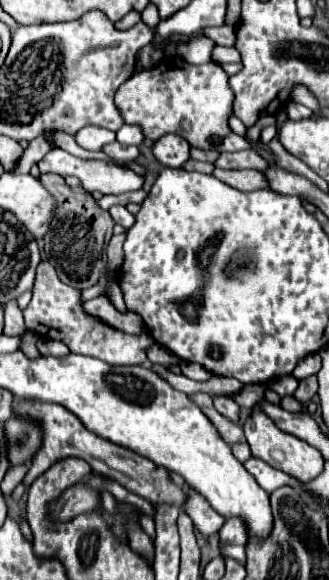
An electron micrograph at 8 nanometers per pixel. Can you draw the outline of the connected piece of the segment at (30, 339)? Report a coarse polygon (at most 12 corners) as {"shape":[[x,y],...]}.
{"shape":[[24,332],[22,352],[28,358],[38,358],[36,334]]}

